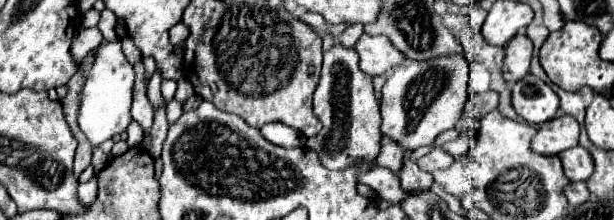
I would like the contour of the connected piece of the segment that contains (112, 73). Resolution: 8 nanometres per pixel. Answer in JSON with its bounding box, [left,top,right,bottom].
[79,41,133,147]

